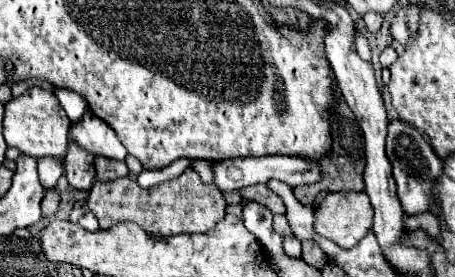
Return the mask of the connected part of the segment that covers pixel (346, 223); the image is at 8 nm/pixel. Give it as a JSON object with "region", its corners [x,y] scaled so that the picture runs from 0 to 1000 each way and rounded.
{"region":[[[721,693],[690,751],[690,830],[752,895],[782,888],[818,816],[818,736],[800,693]]]}

